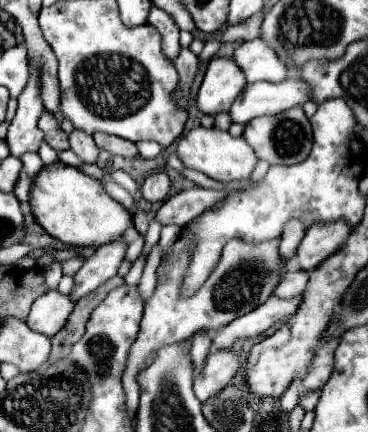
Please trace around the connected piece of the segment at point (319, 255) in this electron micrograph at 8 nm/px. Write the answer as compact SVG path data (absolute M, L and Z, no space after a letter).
M344 220L314 224L306 230L302 244L298 246L298 266L306 272L316 270L326 258L336 254L348 240L352 228Z

